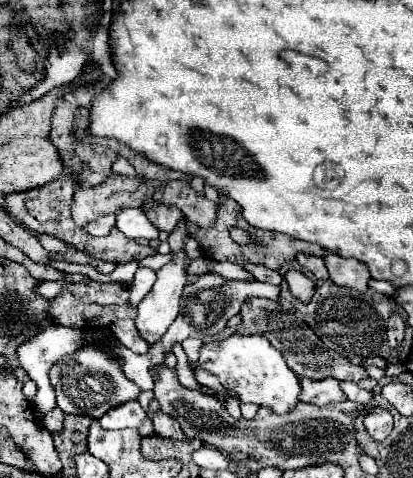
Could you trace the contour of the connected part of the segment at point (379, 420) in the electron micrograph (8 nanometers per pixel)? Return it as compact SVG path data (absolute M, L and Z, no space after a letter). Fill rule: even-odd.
M374 409L364 417L364 427L374 439L384 439L392 431L392 415L386 409Z

